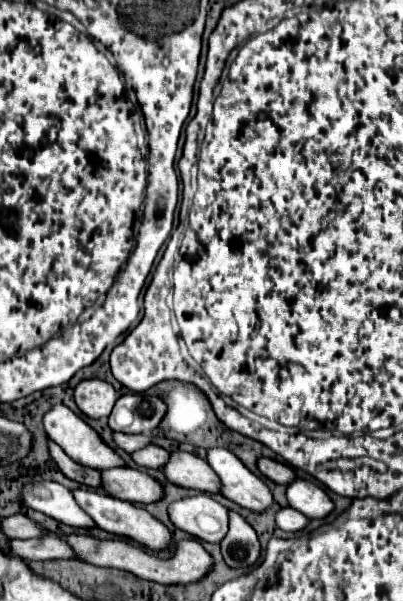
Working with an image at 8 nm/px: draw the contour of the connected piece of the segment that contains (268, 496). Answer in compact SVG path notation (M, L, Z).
M210 448L208 450L208 464L222 480L222 494L236 502L238 506L262 514L272 504L272 492L264 484L262 478L252 474L230 450L226 448Z

